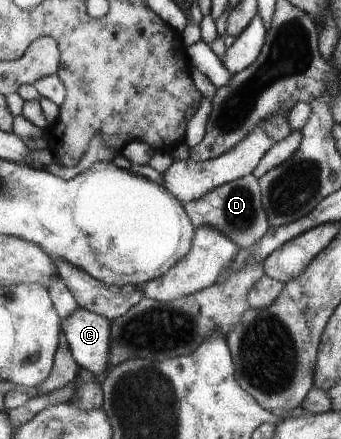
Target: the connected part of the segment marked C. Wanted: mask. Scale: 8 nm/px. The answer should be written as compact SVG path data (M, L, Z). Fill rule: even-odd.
M78 307L63 320L63 338L80 368L103 377L109 368L111 321Z

